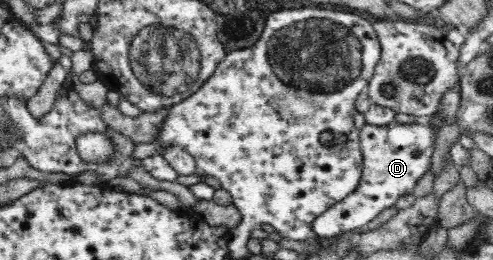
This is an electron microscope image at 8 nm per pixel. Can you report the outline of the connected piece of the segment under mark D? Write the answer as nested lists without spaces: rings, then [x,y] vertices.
[[[459,84],[446,90],[446,93],[440,98],[438,111],[433,115],[436,119],[434,124],[428,124],[427,120],[413,124],[400,124],[397,121],[392,121],[384,126],[364,124],[359,129],[359,147],[363,157],[360,183],[350,195],[346,195],[342,201],[330,206],[330,209],[314,219],[312,231],[316,238],[330,238],[360,228],[362,225],[370,223],[372,219],[376,219],[384,209],[395,205],[401,195],[411,193],[418,179],[428,171],[428,167],[431,165],[432,153],[434,153],[432,145],[434,145],[436,131],[449,126],[450,121],[457,117],[460,95]]]

